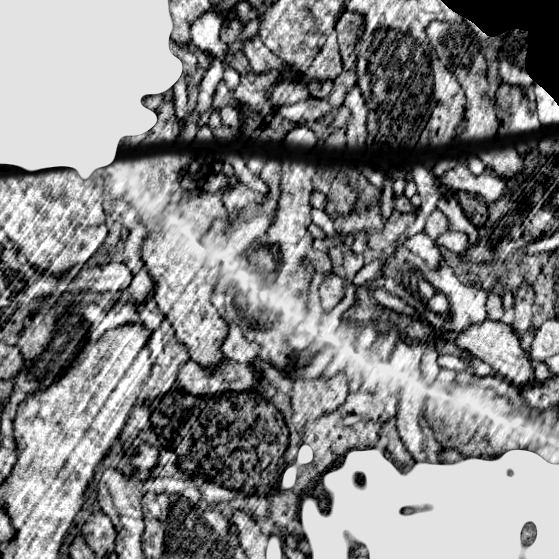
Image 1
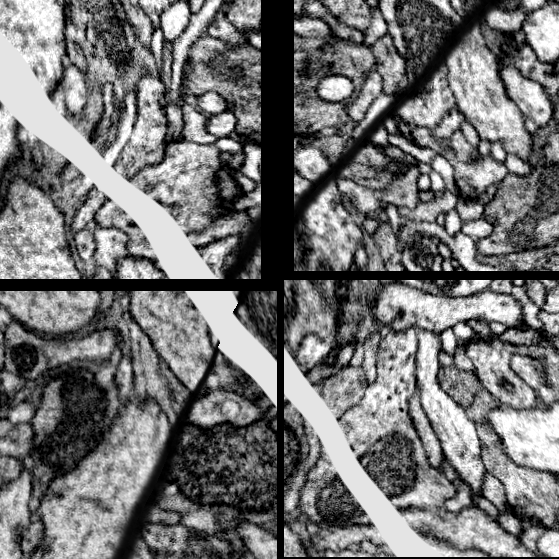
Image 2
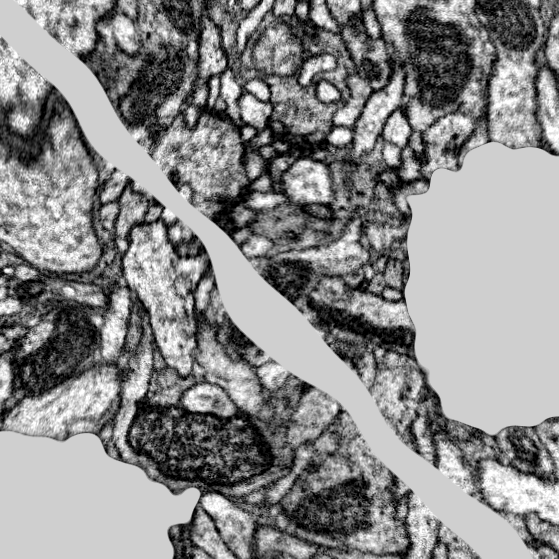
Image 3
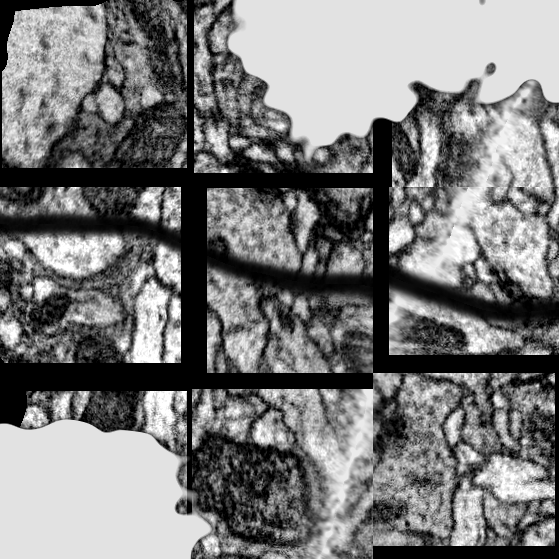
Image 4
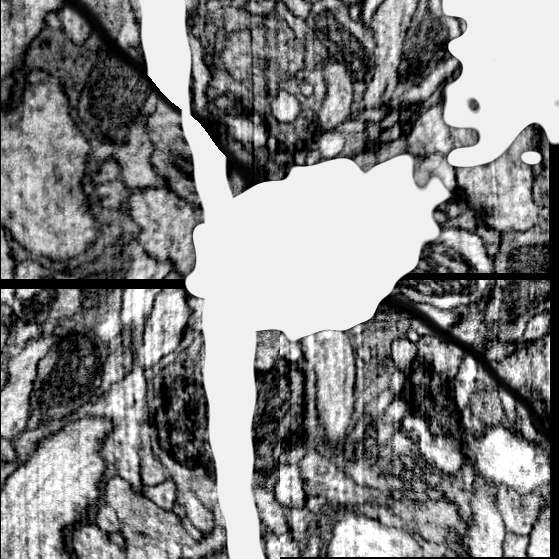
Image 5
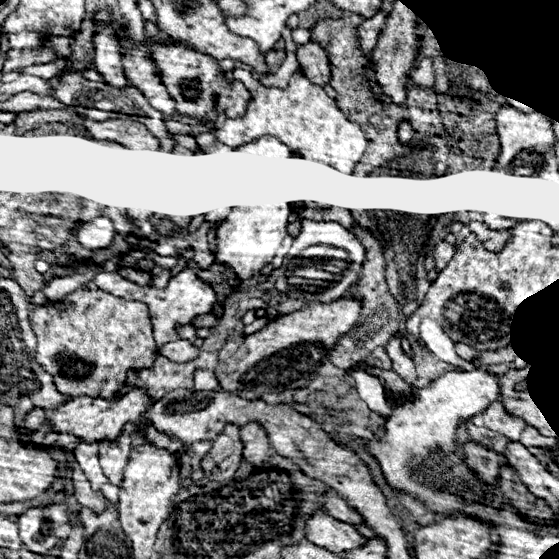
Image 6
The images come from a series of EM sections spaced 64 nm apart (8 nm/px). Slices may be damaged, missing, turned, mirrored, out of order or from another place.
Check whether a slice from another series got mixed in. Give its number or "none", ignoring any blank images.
none

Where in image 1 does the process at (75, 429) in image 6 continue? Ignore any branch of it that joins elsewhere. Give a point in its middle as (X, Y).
(180, 259)

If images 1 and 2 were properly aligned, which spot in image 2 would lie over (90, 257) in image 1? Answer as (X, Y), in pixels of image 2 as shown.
(91, 323)

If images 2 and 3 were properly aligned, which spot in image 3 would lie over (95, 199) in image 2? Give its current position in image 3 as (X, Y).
(153, 140)

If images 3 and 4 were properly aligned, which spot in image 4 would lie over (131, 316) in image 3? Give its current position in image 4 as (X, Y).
(166, 326)

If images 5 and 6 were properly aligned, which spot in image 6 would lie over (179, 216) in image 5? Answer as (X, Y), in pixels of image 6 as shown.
(105, 409)

